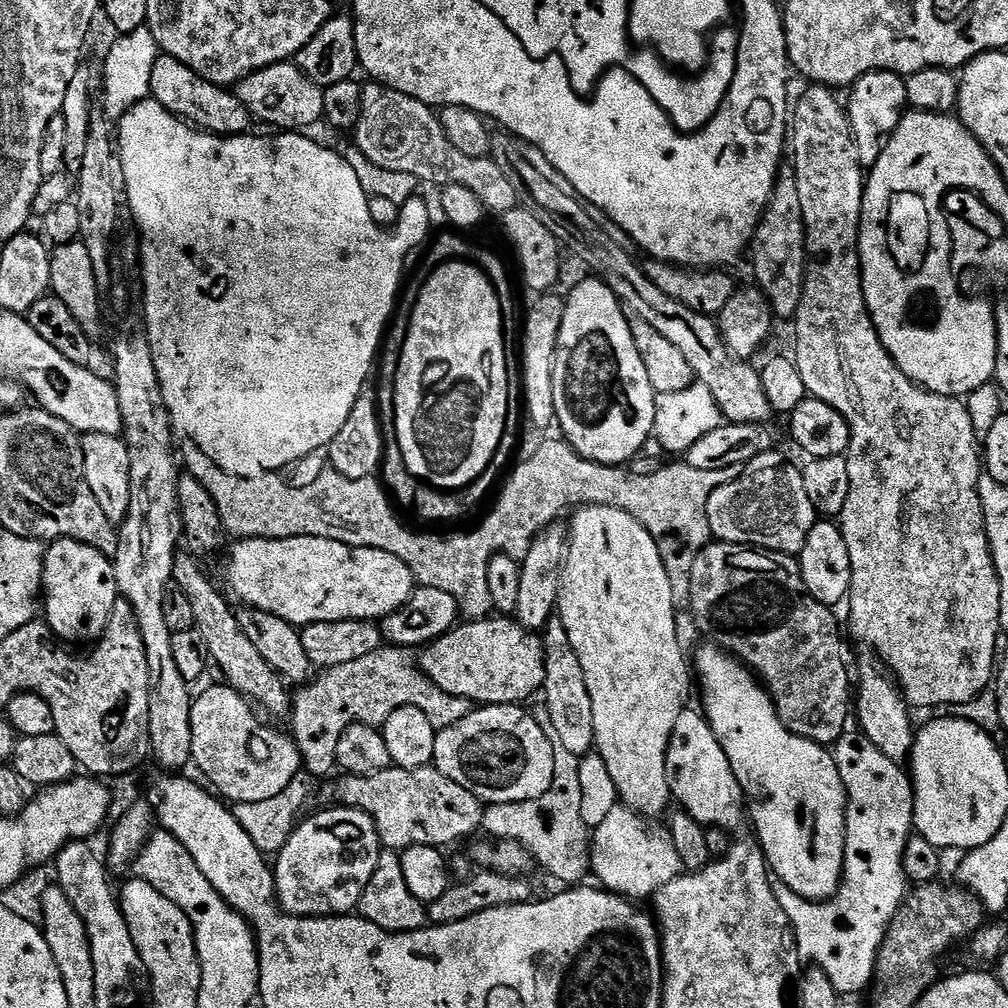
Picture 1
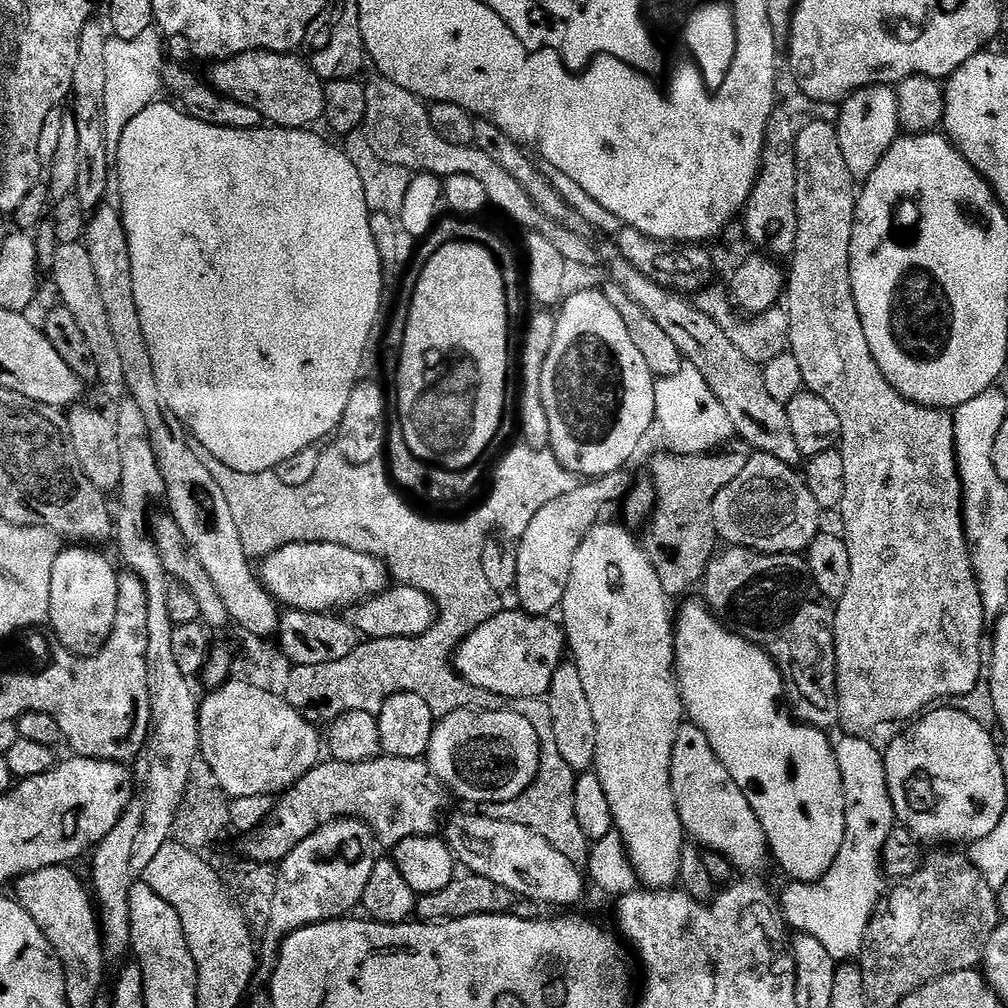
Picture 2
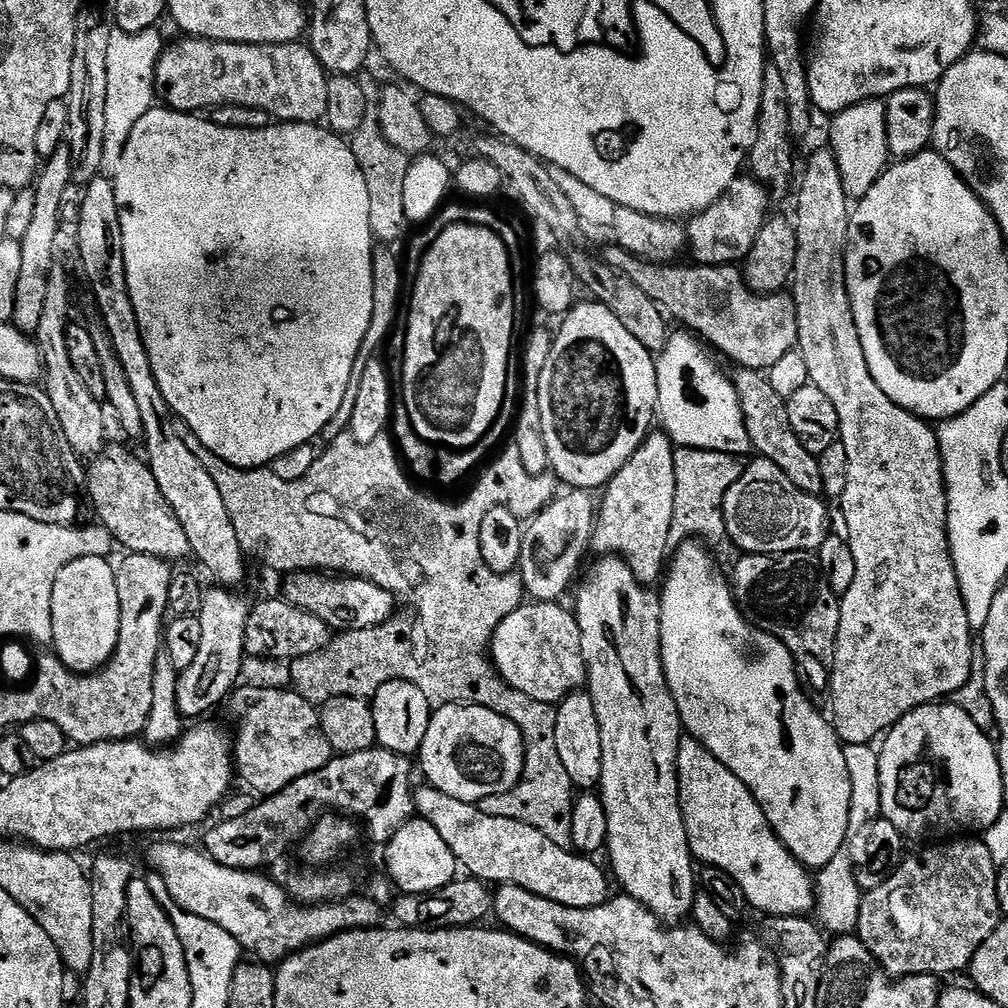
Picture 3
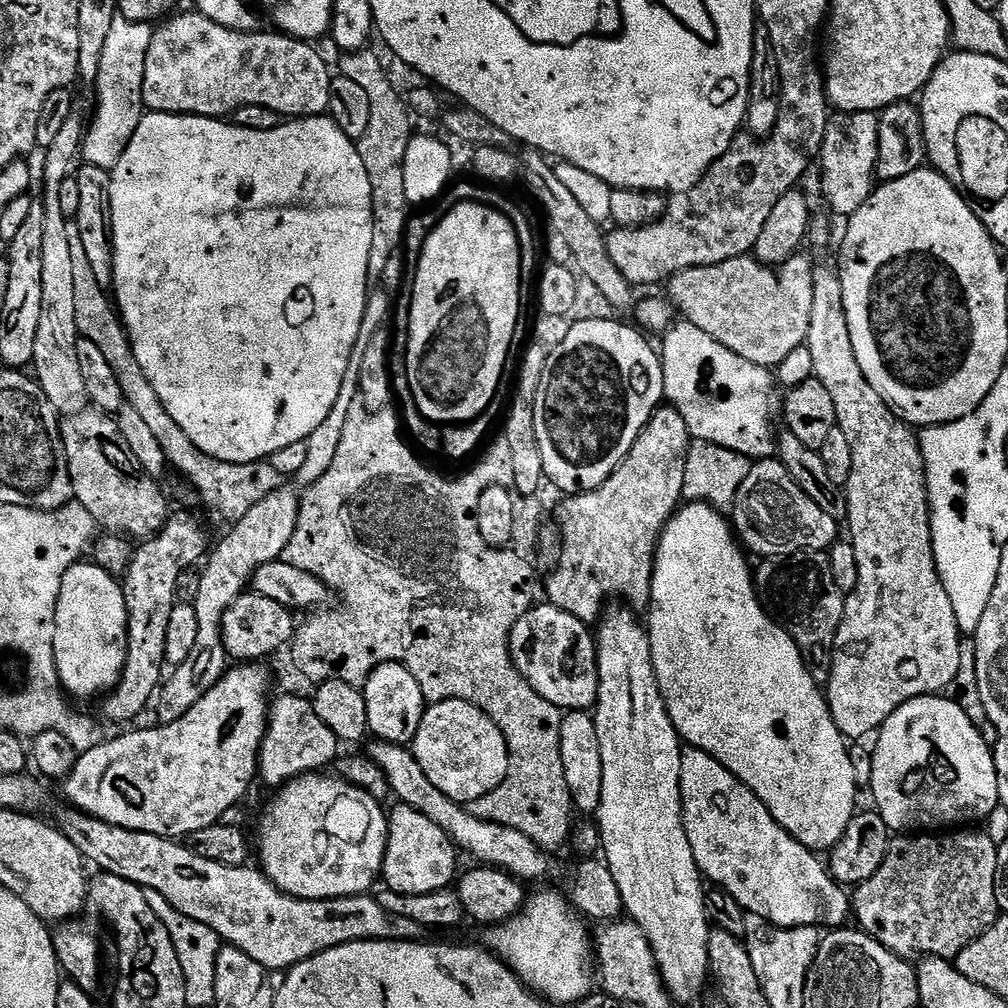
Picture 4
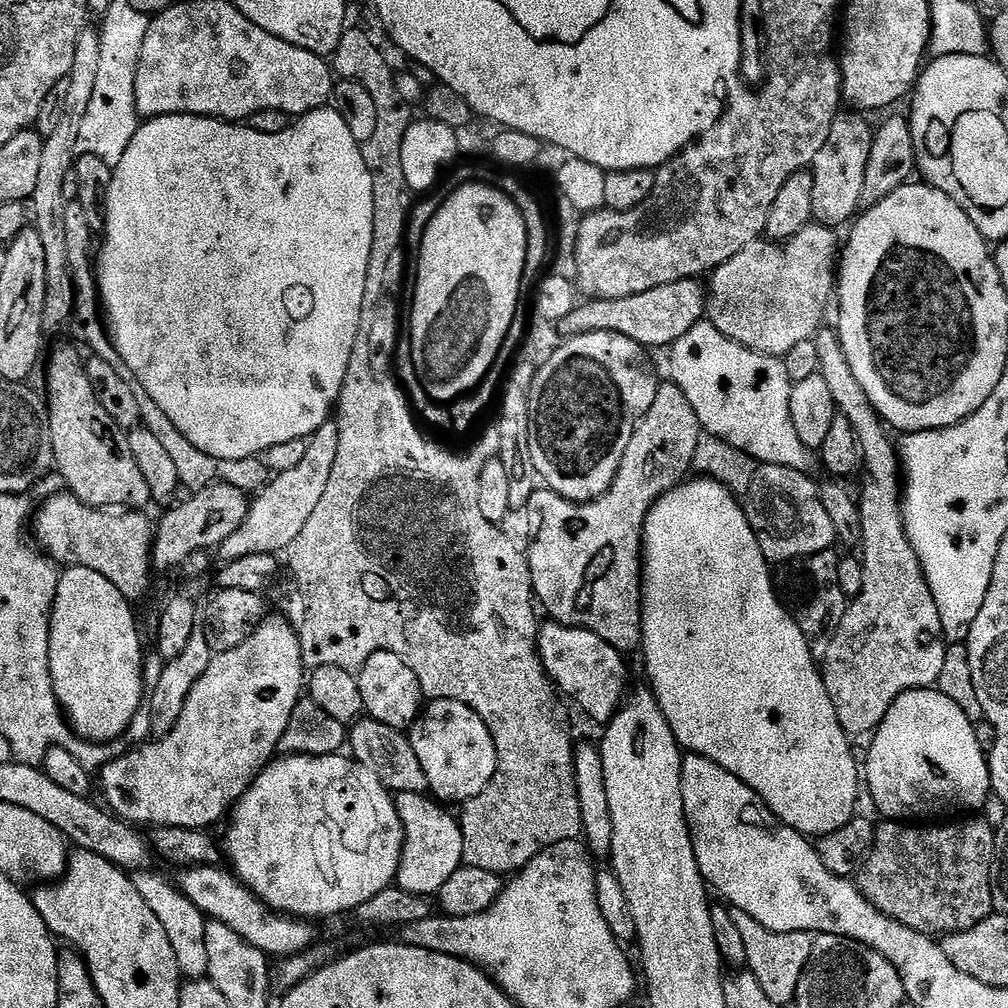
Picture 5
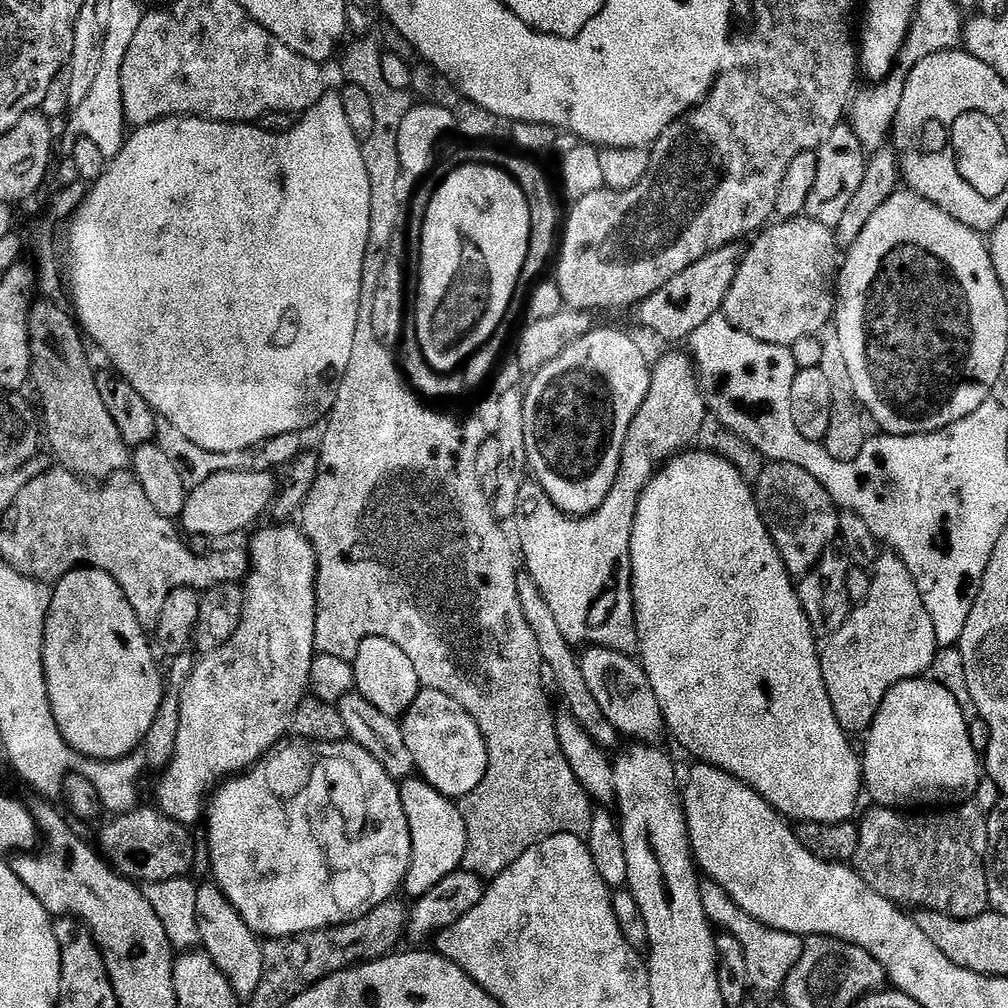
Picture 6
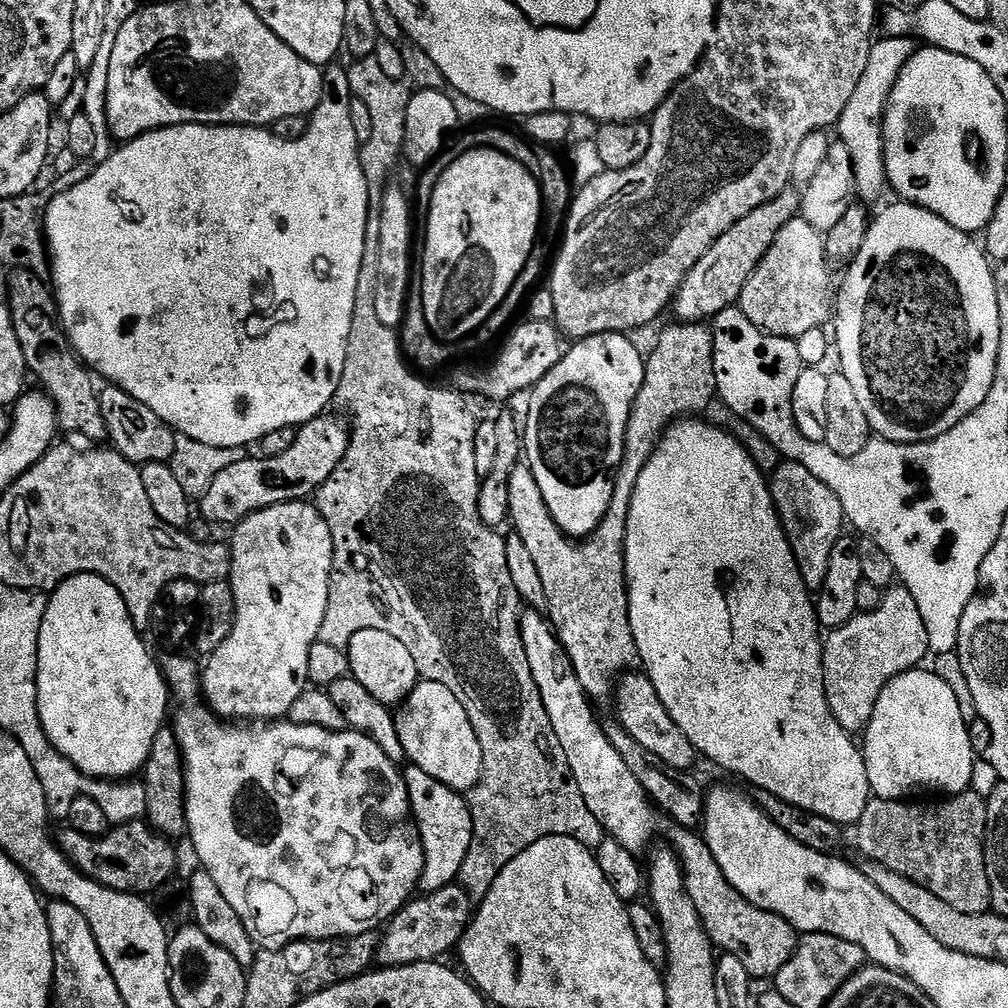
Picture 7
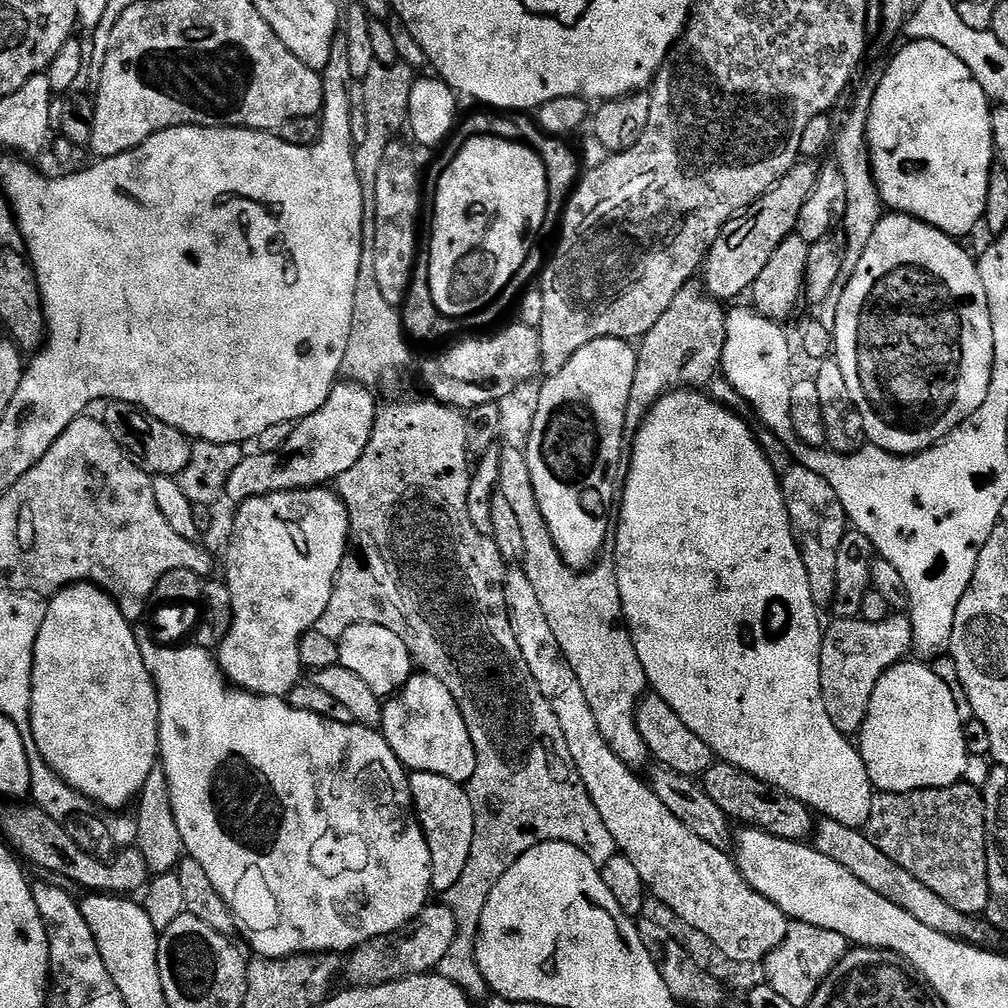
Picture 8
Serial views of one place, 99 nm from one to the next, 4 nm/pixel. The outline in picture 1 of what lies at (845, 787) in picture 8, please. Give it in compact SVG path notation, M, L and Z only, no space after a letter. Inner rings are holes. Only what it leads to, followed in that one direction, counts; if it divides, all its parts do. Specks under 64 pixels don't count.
M707 647L697 654L696 660L694 656L698 692L704 695L702 711L722 750L726 750L726 758L730 760L734 778L738 778L742 786L746 812L750 817L750 824L752 820L756 827L754 836L764 849L767 867L771 875L779 883L790 886L794 894L817 902L831 900L839 890L844 874L844 827L848 805L844 783L838 774L838 766L832 753L825 745L802 738L782 726L768 689L753 675L747 664L737 660L723 648Z

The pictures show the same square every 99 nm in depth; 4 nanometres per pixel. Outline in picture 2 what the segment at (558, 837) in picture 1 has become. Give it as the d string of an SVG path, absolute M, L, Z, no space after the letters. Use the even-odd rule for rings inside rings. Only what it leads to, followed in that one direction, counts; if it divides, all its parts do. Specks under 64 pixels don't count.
M547 699L513 700L510 710L514 714L522 714L522 718L526 718L526 722L530 722L534 726L540 743L540 769L529 791L501 804L483 805L482 815L502 822L514 822L518 826L526 825L539 836L545 835L549 831L547 829L548 820L560 832L575 833L577 826L574 818L574 790L576 789L577 773L573 772L570 766L566 766L566 762L562 762L562 754L558 754L558 742L554 739L554 722ZM542 811L552 813L547 816Z

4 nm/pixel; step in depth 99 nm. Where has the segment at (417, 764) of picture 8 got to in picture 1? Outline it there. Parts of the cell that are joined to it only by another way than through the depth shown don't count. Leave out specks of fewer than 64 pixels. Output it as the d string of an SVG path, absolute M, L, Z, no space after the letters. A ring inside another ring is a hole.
M486 704L469 711L454 726L439 729L432 754L435 768L485 805L534 800L546 794L554 782L557 749L545 725L522 709L520 704Z

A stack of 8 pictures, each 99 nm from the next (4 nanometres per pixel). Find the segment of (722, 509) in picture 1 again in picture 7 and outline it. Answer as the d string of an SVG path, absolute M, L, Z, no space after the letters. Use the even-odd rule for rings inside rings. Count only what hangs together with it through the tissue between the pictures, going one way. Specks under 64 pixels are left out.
M787 462L781 463L780 467L771 473L770 487L776 513L786 521L788 541L796 553L805 584L823 585L832 547L845 535L844 528L846 529L842 502L838 502L838 494L834 494L834 490L826 486L826 482L814 478L814 474L806 470L806 466Z

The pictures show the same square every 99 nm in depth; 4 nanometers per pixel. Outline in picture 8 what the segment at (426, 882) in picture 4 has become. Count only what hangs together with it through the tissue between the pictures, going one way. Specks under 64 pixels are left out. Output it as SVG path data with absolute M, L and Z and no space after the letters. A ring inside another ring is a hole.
M412 772L408 781L412 806L430 846L432 892L443 894L462 878L462 870L466 870L466 858L470 858L470 846L474 842L474 806L470 806L467 787L442 774Z

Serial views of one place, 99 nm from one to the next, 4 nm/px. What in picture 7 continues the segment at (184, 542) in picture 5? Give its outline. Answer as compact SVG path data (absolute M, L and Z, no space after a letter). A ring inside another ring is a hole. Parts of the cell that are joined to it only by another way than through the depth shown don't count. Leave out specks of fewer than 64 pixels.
M331 414L315 416L309 424L299 425L290 450L256 460L246 458L242 462L234 462L234 466L226 466L226 470L222 470L222 474L218 474L199 497L199 511L201 508L212 524L235 526L263 508L311 497L323 486L326 478L338 470L338 462L342 462L348 449L349 435L349 425L345 421L343 424L338 417Z

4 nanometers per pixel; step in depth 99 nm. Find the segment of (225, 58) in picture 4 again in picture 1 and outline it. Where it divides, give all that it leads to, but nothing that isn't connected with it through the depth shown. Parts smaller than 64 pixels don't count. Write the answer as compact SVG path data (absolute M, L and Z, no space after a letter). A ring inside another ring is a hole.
M295 63L271 64L251 72L235 85L235 94L257 120L273 124L276 130L308 130L311 124L321 123L324 115L324 89L319 88Z

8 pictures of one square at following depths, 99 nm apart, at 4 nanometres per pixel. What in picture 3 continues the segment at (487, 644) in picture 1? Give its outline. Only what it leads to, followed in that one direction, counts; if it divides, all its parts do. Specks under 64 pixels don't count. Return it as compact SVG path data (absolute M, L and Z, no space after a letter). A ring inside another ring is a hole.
M560 602L521 604L514 610L514 614L507 616L498 626L490 645L492 667L509 686L526 694L526 698L553 706L559 705L571 692L583 689L588 679L588 665L584 663L576 617L569 609L567 612L562 605Z

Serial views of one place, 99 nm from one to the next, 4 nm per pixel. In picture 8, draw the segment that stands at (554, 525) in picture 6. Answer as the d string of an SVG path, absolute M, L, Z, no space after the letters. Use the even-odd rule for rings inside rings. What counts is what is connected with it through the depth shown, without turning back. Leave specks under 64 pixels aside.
M699 279L689 280L670 302L666 314L639 341L634 370L634 386L630 386L630 402L626 402L625 429L636 430L660 397L673 390L704 390L721 371L720 359L726 346L728 313L721 301L708 295ZM523 447L500 448L498 474L499 495L504 496L508 505L513 508L522 529L522 538L526 542L526 554L522 567L530 578L530 586L534 586L534 591L538 594L542 611L550 622L550 630L554 630L554 638L558 638L558 646L562 646L562 654L566 654L566 662L570 662L574 674L578 674L578 682L582 682L586 702L590 702L590 710L594 710L594 718L598 721L598 730L602 730L602 738L606 738L606 742L614 750L614 754L622 758L622 762L630 766L649 763L650 753L636 721L636 708L644 699L646 689L649 687L648 675L638 658L638 650L632 641L632 633L628 631L624 619L622 594L615 563L600 562L581 574L565 562L558 546L554 546L554 538L550 534L546 518L542 518L542 510L534 494L534 482L530 478L528 453Z

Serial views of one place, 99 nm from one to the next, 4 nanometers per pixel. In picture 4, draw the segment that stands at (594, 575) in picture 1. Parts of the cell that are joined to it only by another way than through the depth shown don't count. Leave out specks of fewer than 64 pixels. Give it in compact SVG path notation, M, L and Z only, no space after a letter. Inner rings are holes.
M609 607L599 621L600 629L597 627L594 632L596 673L600 679L594 719L598 730L598 746L602 746L604 783L598 813L602 856L610 874L614 874L614 882L618 882L618 894L622 894L624 912L646 934L668 995L677 1005L692 1004L703 994L704 983L709 983L710 980L710 921L704 908L705 881L701 877L700 868L694 862L694 850L690 850L690 842L684 829L684 807L680 801L682 741L670 722L656 681L648 629L631 607L620 607L624 608Z

